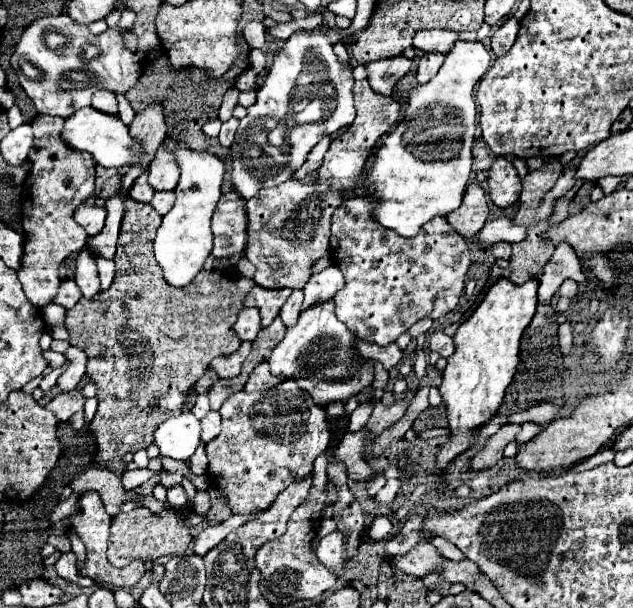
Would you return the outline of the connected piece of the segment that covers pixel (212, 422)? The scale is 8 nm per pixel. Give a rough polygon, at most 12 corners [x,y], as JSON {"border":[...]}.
{"border":[[209,411],[201,419],[201,441],[221,433],[221,415]]}

